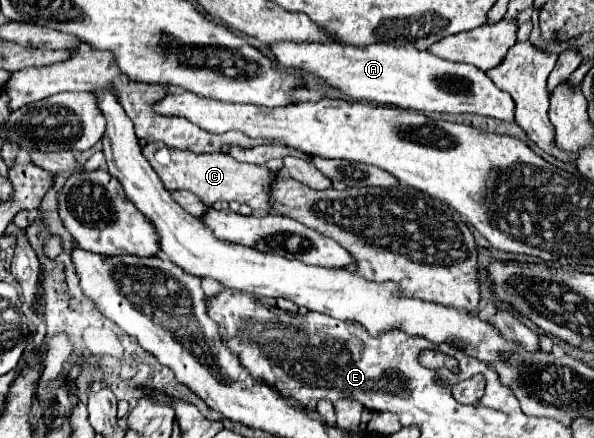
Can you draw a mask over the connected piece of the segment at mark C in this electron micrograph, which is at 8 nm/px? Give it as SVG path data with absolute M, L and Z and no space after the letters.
M147 146L145 152L149 156L149 162L151 162L153 170L159 174L159 178L163 180L163 184L165 184L165 188L169 192L173 192L173 190L189 190L189 192L197 194L207 206L213 206L217 200L225 200L225 202L237 200L237 202L247 204L255 212L257 210L263 210L267 214L273 212L269 194L271 194L271 184L273 184L273 178L277 176L277 172L271 172L271 170L267 170L265 166L259 166L259 164L237 162L235 158L231 158L229 154L223 154L223 152L195 154L195 152L177 150L177 148L169 148L169 154L171 154L169 164L159 164L153 158L155 150L157 150L157 146L155 148Z

